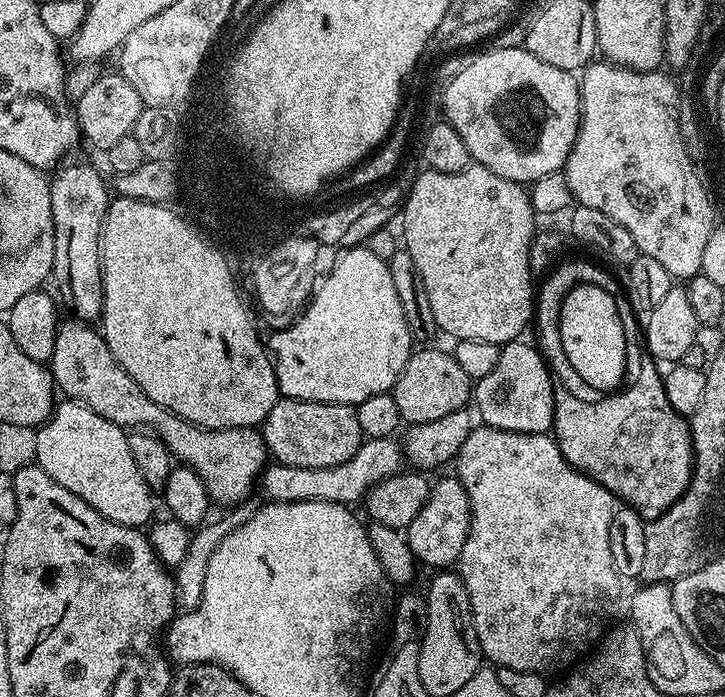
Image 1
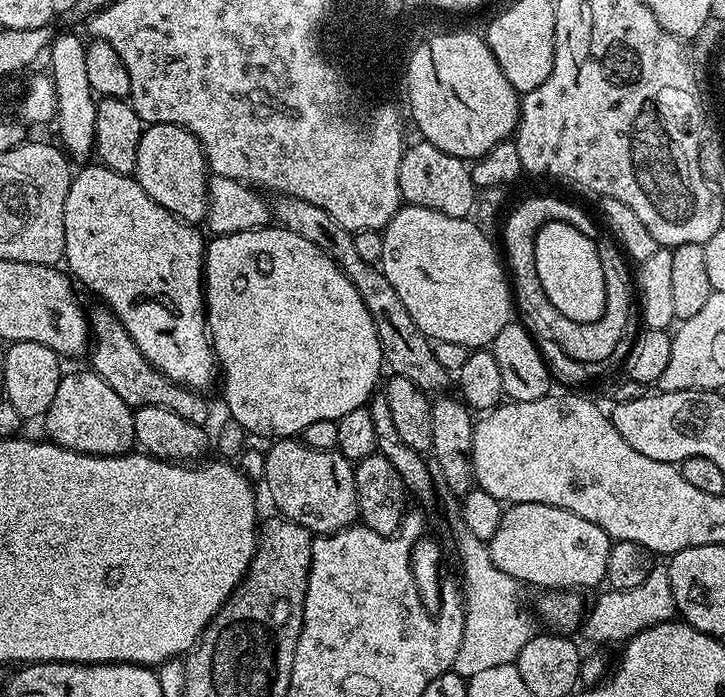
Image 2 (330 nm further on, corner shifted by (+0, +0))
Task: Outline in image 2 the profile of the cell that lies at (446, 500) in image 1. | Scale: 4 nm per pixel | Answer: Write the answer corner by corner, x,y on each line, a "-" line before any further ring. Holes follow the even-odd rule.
526,502
504,508
494,538
486,543
494,566
521,585
533,584
539,590
581,590
599,589
605,583
606,562
614,541
602,526
594,526
570,510

